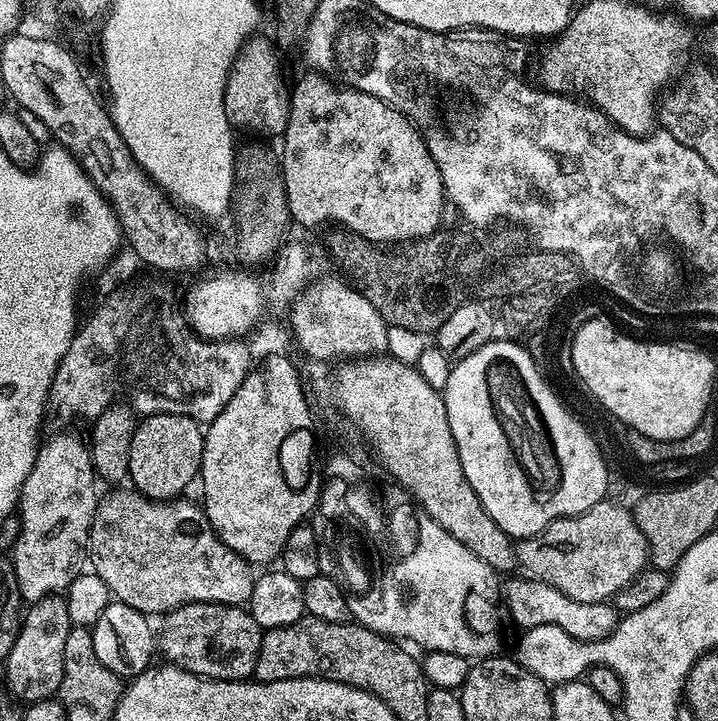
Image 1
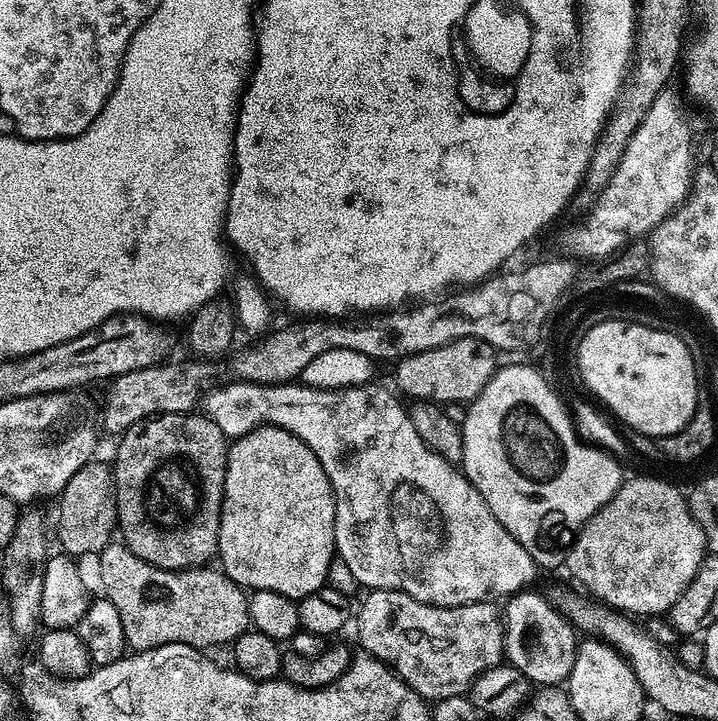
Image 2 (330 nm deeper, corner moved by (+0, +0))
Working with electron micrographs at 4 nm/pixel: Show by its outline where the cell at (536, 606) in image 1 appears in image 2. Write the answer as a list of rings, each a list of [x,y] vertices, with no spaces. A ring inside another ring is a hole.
[[[374,588],[367,595],[360,608],[358,604],[354,612],[354,628],[356,624],[359,647],[375,660],[388,665],[406,682],[406,686],[414,689],[426,702],[465,695],[483,672],[498,666],[505,659],[504,622],[501,609],[495,608],[495,603],[483,600],[477,604],[439,608],[418,602],[410,598],[410,594],[398,590]]]

